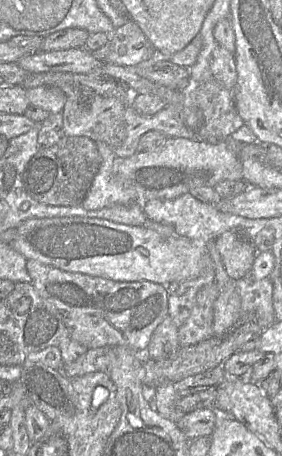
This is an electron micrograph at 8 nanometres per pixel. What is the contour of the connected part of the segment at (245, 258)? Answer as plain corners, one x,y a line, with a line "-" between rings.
225,231
215,240
224,269
231,279
237,280
250,273
257,250
244,233

